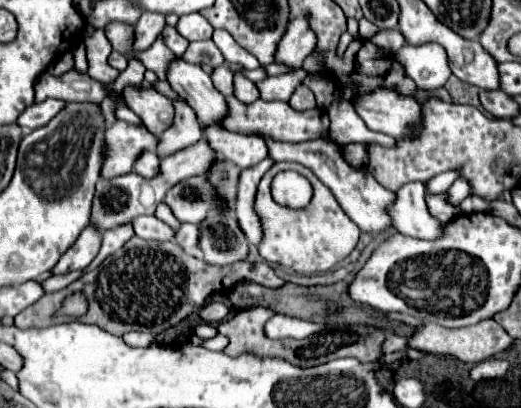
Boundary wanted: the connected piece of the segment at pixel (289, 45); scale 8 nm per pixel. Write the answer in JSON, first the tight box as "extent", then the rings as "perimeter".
{"extent":[274,17,314,67],"perimeter":[[[298,17],[290,23],[290,27],[284,31],[276,53],[274,63],[290,65],[290,67],[302,67],[302,61],[314,51],[314,31],[310,29],[306,17]]]}

